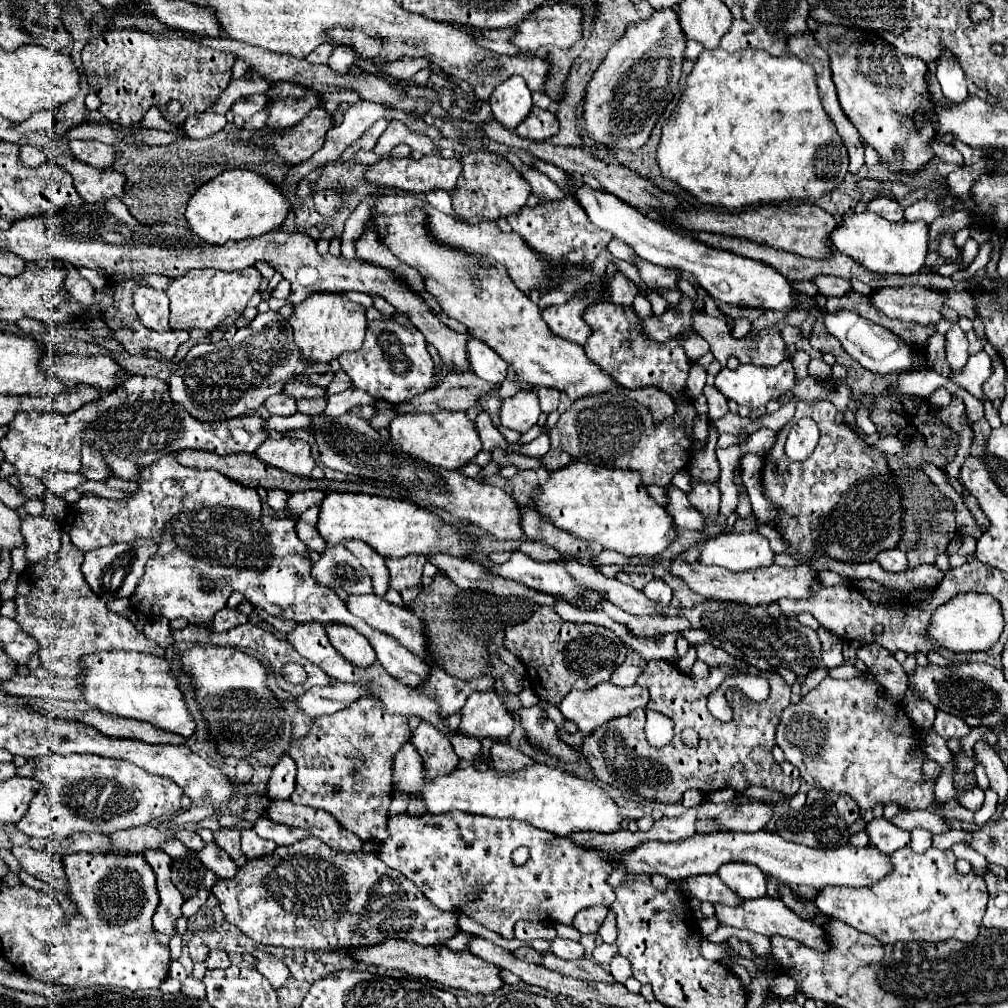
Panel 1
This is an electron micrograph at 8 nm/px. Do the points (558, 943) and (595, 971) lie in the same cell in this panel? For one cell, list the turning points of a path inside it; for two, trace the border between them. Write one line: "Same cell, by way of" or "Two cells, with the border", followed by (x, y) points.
Two cells, with the border (549, 951), (551, 951), (553, 954), (556, 954), (559, 958), (565, 960), (580, 960), (581, 958), (584, 958), (588, 955)

